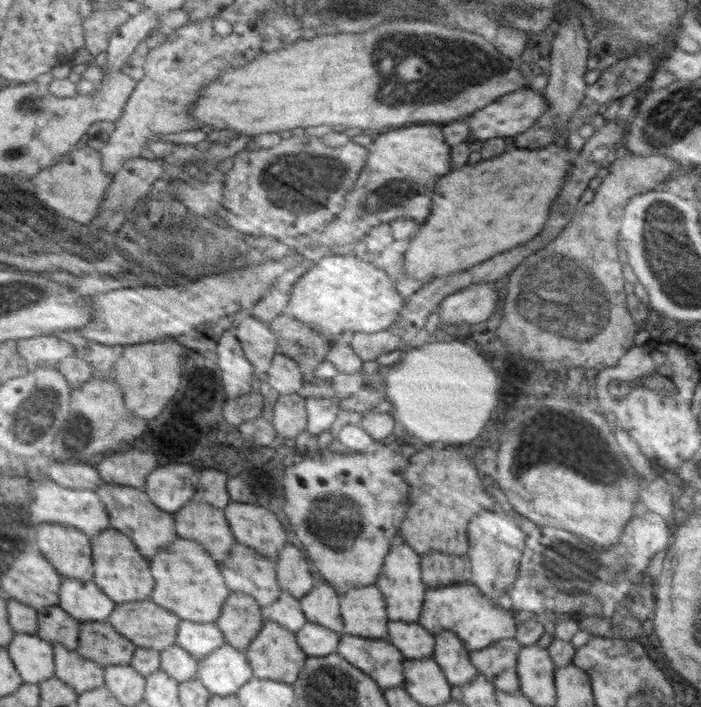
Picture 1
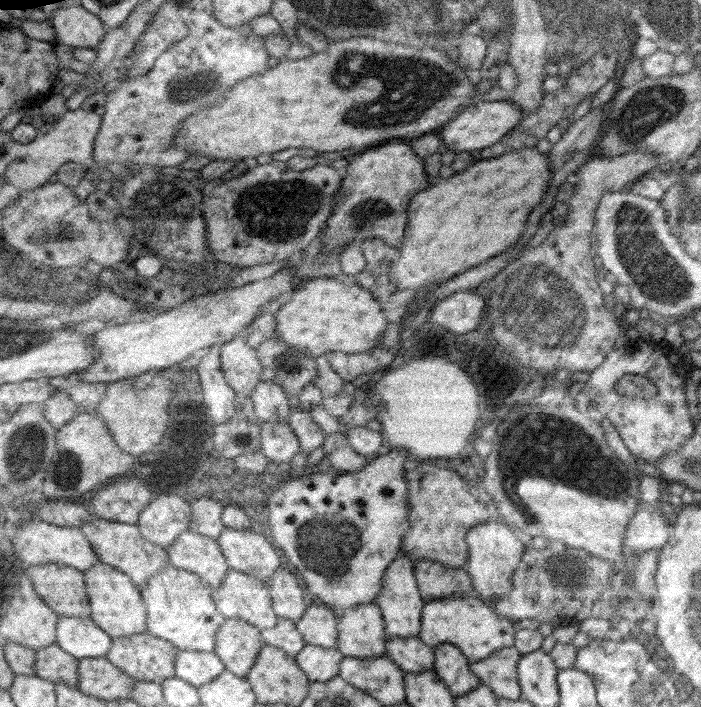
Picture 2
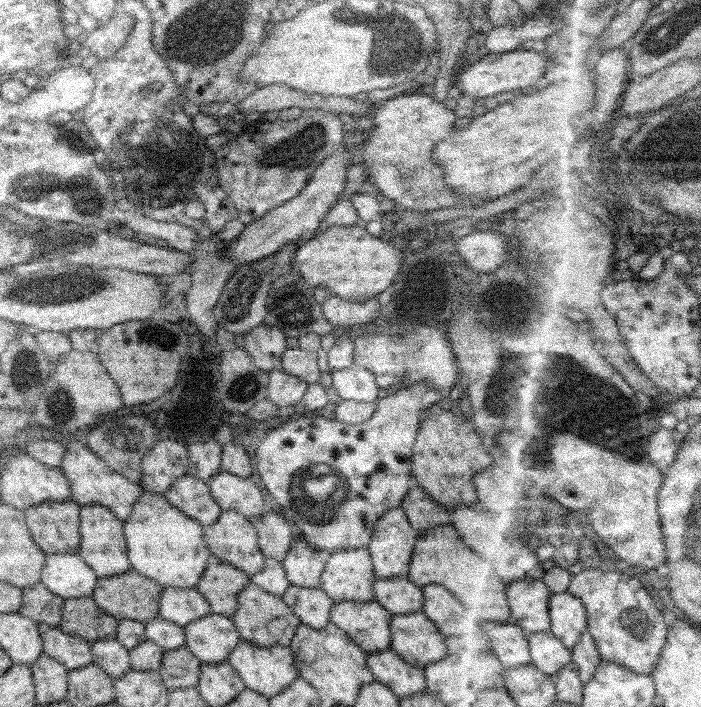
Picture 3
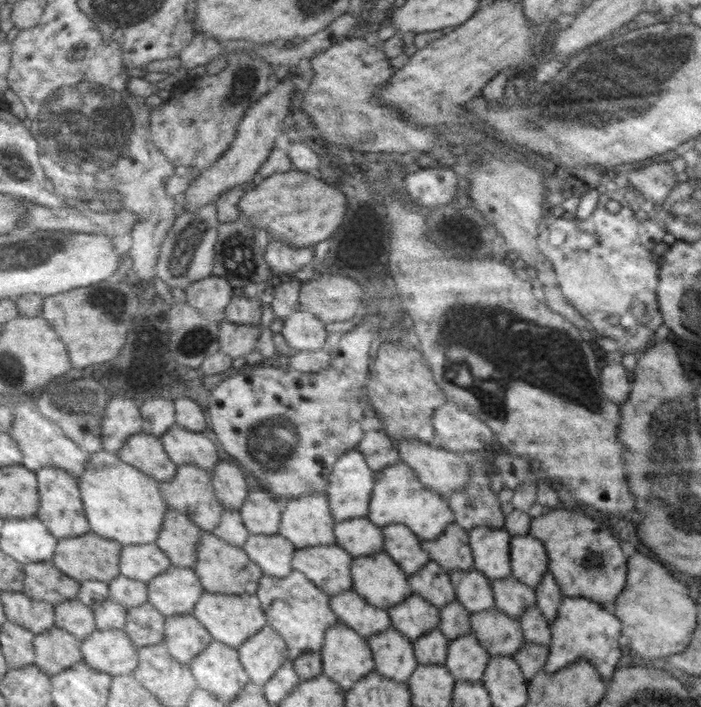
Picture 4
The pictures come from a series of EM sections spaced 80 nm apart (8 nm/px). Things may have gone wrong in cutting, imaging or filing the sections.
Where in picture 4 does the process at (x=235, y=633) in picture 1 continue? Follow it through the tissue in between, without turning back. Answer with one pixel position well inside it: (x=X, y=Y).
(x=180, y=536)

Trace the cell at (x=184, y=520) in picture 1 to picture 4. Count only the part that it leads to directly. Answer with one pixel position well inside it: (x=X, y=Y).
(x=145, y=451)

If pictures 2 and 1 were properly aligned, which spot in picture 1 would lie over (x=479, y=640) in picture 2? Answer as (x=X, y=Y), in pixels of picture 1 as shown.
(x=478, y=626)

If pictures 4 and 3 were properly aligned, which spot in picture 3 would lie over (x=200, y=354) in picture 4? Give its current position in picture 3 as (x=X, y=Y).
(x=251, y=398)

